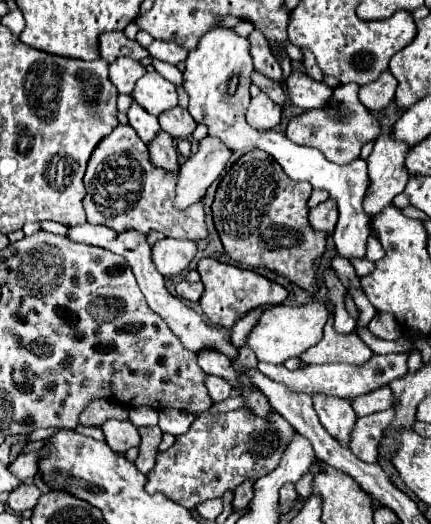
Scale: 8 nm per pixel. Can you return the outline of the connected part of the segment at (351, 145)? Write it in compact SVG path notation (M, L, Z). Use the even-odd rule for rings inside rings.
M341 84L335 88L331 104L323 110L309 110L297 118L293 118L287 126L287 138L299 146L317 148L323 156L335 164L347 164L359 158L361 146L375 140L379 136L379 122L373 118L367 108L357 98L357 84Z

